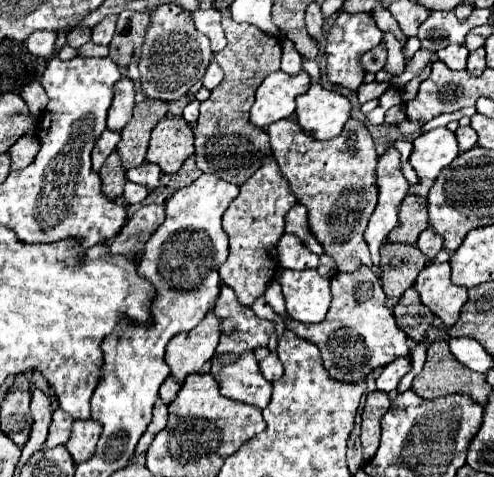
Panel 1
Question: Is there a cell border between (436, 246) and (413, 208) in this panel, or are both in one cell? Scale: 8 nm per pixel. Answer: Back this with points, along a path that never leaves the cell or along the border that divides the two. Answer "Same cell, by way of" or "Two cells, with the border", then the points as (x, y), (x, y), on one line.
Two cells, with the border (416, 245), (417, 240), (421, 235), (421, 232), (423, 232), (425, 228), (429, 227)

